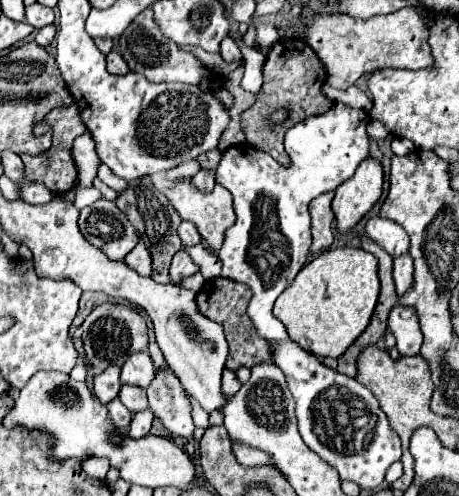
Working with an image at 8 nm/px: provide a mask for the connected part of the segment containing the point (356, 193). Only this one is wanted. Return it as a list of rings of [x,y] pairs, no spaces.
[[[368,156],[360,168],[336,188],[336,196],[332,200],[332,208],[336,214],[336,226],[340,232],[348,232],[354,228],[360,218],[378,202],[382,196],[384,184],[384,168],[380,160]]]

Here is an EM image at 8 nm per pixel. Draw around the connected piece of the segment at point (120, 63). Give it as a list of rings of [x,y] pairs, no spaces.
[[[110,52],[106,56],[106,60],[108,60],[108,72],[110,74],[128,74],[130,72],[128,64],[124,62],[124,58],[118,52]]]

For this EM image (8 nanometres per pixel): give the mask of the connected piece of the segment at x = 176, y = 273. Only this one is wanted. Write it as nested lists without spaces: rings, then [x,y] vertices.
[[[180,250],[180,252],[176,252],[174,258],[172,258],[170,278],[172,278],[174,282],[180,282],[182,278],[196,274],[198,270],[200,270],[200,266],[198,266],[198,264],[196,264],[184,250]]]

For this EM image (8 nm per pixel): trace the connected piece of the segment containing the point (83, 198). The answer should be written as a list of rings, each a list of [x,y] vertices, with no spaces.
[[[82,188],[82,190],[76,190],[76,196],[74,196],[74,206],[80,210],[80,208],[90,206],[90,204],[92,204],[92,202],[96,202],[98,198],[102,198],[98,190],[94,190],[94,188]]]

